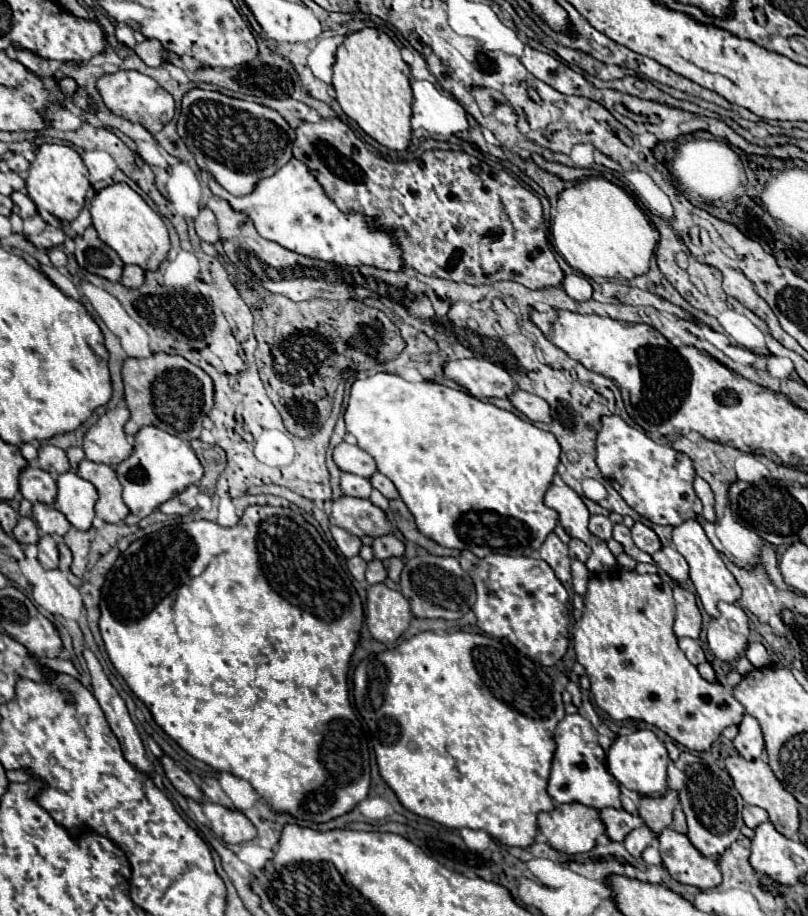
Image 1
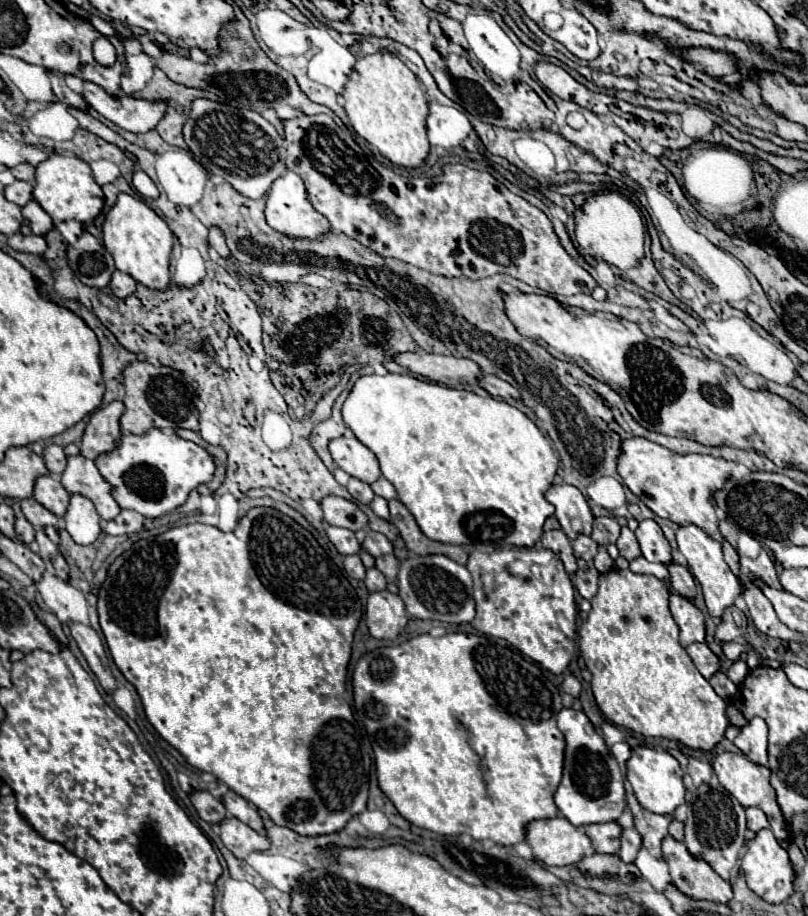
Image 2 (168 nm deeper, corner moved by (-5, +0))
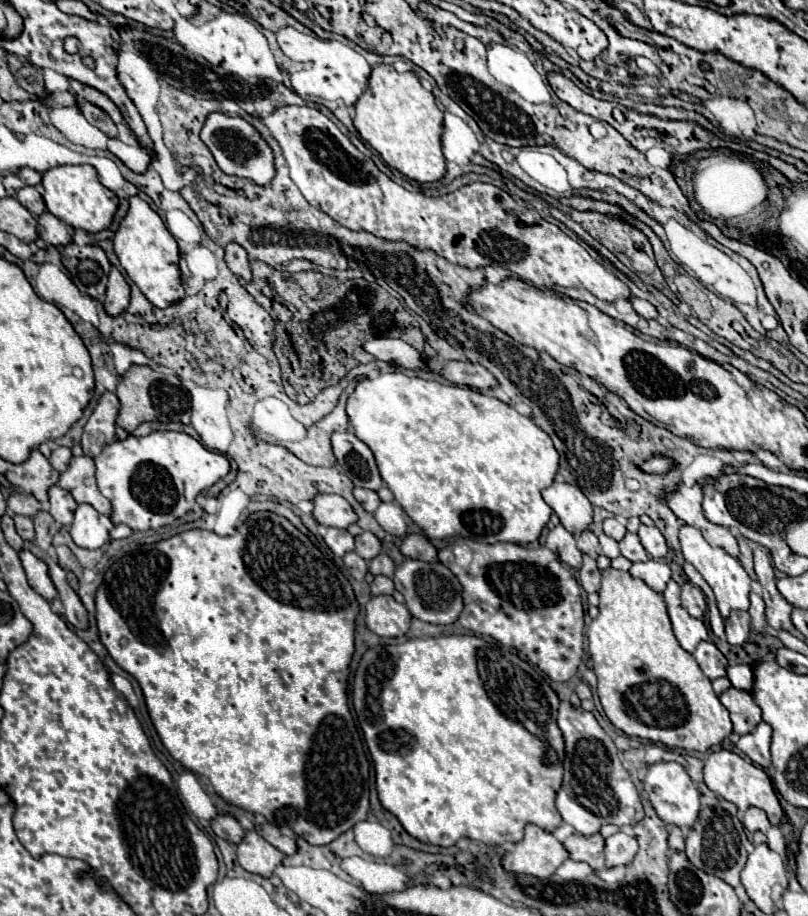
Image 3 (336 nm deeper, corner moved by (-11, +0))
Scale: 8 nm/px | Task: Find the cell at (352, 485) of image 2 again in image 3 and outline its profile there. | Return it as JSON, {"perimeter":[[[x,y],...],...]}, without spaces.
{"perimeter":[[[354,488],[354,498],[368,510],[368,512],[374,512],[378,506],[380,506],[380,498],[374,490],[368,490],[368,488]]]}

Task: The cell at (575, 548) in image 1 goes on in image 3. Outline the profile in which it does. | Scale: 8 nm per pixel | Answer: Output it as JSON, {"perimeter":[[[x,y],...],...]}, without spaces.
{"perimeter":[[[582,532],[582,536],[576,539],[577,548],[580,548],[584,554],[588,554],[590,558],[598,558],[602,554],[600,542],[592,532]]]}

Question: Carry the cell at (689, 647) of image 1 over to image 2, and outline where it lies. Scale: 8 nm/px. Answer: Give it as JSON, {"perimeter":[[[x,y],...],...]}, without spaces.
{"perimeter":[[[694,642],[694,644],[690,644],[690,646],[686,648],[686,652],[688,652],[688,656],[692,658],[692,662],[696,664],[696,668],[700,670],[700,674],[702,674],[704,678],[710,678],[712,674],[718,672],[720,660],[718,660],[718,656],[716,656],[706,644]]]}

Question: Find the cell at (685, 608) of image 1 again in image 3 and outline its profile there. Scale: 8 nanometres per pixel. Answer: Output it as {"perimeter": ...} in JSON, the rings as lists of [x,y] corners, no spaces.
{"perimeter":[[[674,580],[668,582],[668,586],[666,586],[666,590],[662,594],[664,594],[664,600],[668,604],[668,614],[670,614],[674,634],[676,634],[680,646],[686,652],[694,652],[694,648],[702,640],[708,640],[708,630],[706,630],[704,622],[700,618],[690,616],[682,608],[682,604],[680,604],[680,586]]]}

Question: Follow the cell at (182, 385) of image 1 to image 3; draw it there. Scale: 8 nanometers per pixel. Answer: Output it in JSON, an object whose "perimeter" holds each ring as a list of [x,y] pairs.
{"perimeter":[[[132,366],[118,384],[118,398],[120,398],[120,414],[118,414],[118,426],[122,426],[128,432],[134,432],[142,422],[182,422],[190,424],[190,412],[192,404],[188,398],[188,392],[180,386],[172,384],[172,374],[162,374],[152,370],[150,366]]]}

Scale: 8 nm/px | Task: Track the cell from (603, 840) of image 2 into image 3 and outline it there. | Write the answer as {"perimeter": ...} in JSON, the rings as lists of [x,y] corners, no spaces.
{"perimeter":[[[600,832],[592,836],[572,834],[570,838],[564,840],[564,846],[570,852],[570,858],[582,860],[590,864],[594,870],[604,868],[604,838]]]}

